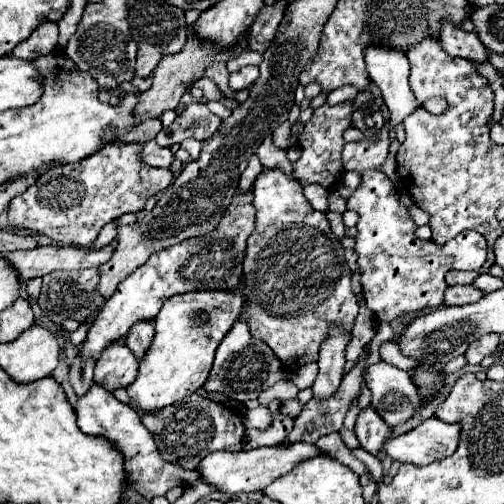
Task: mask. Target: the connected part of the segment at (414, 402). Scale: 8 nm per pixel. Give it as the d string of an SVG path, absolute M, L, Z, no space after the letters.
M385 361L369 365L365 383L371 391L371 407L391 427L409 421L421 407L421 395L409 373Z

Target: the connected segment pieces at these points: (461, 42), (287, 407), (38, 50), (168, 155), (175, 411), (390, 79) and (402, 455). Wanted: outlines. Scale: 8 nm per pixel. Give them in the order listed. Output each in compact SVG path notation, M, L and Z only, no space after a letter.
M451 21L441 23L439 39L451 57L465 57L471 61L487 59L487 49L479 41L477 33L467 33L461 27L453 25Z
M289 399L289 401L283 401L281 407L279 407L279 413L281 415L289 415L289 417L299 417L299 413L303 411L303 405L299 403L299 399Z
M45 23L25 43L19 43L19 47L13 49L11 55L21 57L21 59L29 59L29 61L33 61L37 57L43 57L43 55L49 55L57 47L57 37L59 37L57 25L55 23Z
M149 141L141 149L141 161L151 167L169 167L173 161L173 153L167 147L159 147L155 141Z
M195 393L169 407L163 407L161 411L145 413L141 421L153 433L155 445L165 461L183 469L195 469L201 459L213 451L241 451L241 439L245 433L243 419L237 411Z
M365 47L365 63L371 81L377 83L385 105L389 109L389 119L393 127L401 123L417 109L415 95L409 87L409 61L401 49L389 47Z
M431 417L413 431L387 439L383 451L401 463L429 465L453 455L459 445L459 435L459 423L445 423L437 417Z

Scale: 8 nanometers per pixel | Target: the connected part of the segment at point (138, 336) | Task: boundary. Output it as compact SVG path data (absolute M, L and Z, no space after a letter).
M153 321L137 323L137 327L133 327L133 331L129 333L129 339L127 339L127 347L133 351L137 361L141 361L145 357L145 351L149 349L149 343L153 341L153 337L155 337Z

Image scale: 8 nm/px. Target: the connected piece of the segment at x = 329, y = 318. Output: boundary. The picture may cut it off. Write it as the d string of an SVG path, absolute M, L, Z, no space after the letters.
M263 169L253 183L253 207L257 209L255 231L247 239L247 251L243 261L243 271L247 279L245 291L247 299L245 317L251 329L251 335L263 339L273 353L287 365L287 369L303 367L311 361L317 361L317 353L331 325L339 323L345 329L353 329L353 321L359 313L357 297L351 289L351 271L345 263L343 247L333 235L325 213L315 211L303 195L301 183L285 175L281 169Z

